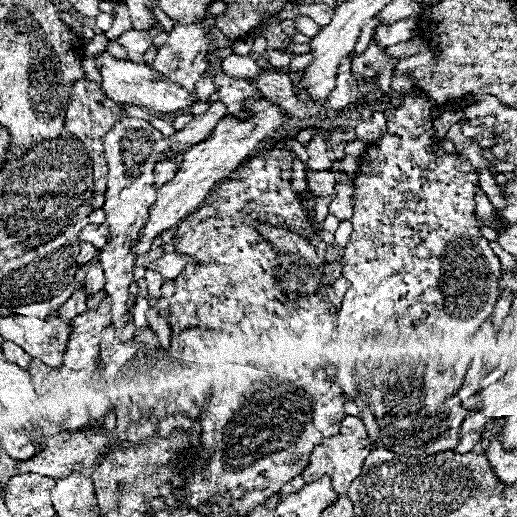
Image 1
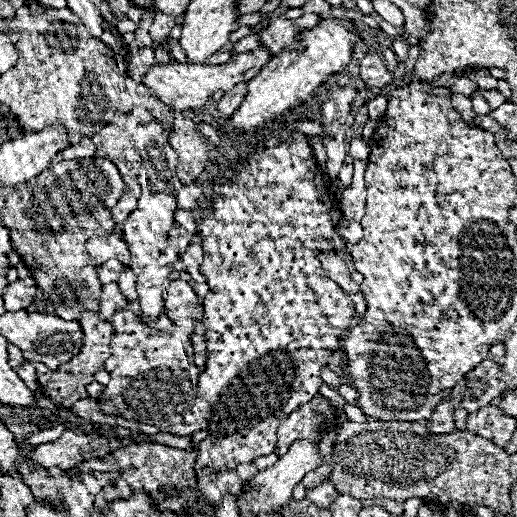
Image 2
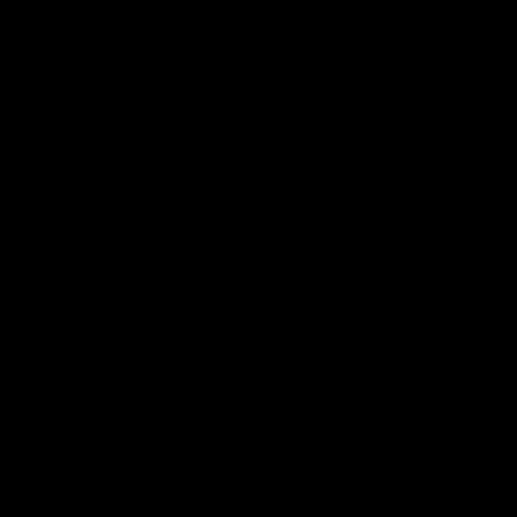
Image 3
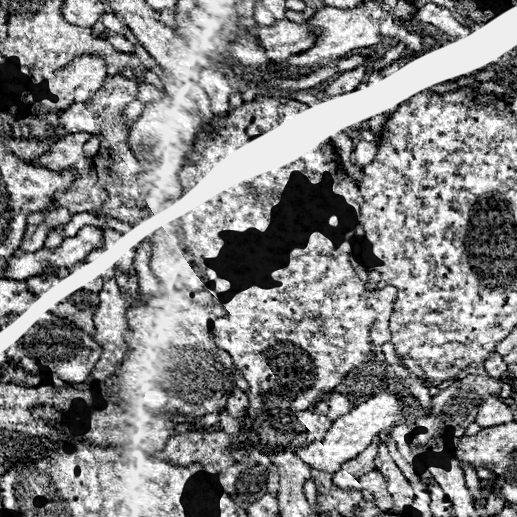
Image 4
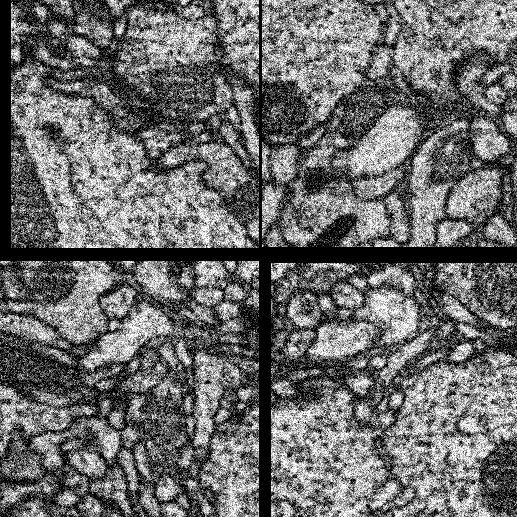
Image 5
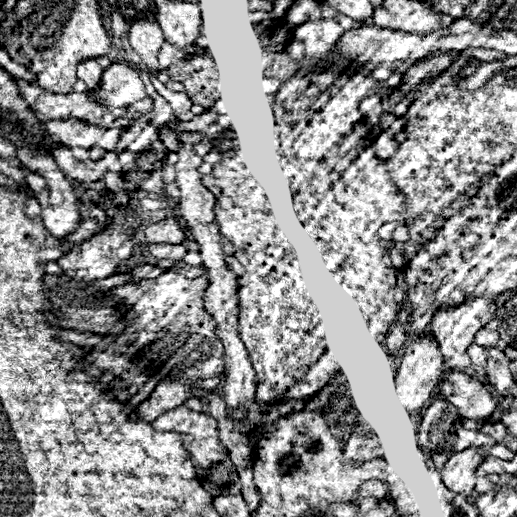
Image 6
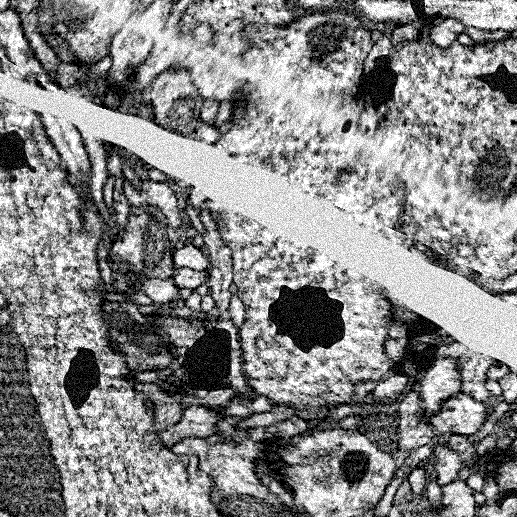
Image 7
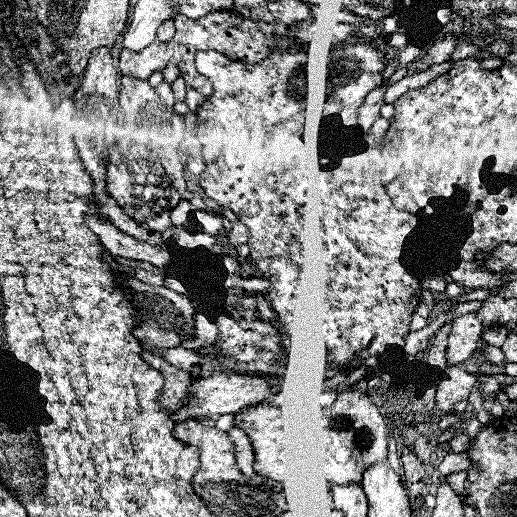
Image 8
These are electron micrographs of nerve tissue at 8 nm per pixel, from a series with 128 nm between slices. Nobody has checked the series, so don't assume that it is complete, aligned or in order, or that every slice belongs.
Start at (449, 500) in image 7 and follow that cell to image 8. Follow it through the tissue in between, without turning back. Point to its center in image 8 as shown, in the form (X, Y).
(448, 512)

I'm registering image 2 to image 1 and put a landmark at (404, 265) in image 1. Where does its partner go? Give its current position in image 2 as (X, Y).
(423, 262)

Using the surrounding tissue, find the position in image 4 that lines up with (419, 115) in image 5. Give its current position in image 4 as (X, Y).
(418, 383)

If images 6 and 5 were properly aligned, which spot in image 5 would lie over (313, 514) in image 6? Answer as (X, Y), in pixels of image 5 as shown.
(346, 232)

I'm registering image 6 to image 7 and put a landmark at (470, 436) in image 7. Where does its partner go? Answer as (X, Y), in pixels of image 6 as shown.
(461, 414)

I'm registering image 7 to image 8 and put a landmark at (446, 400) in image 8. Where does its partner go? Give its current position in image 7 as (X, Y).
(440, 422)

